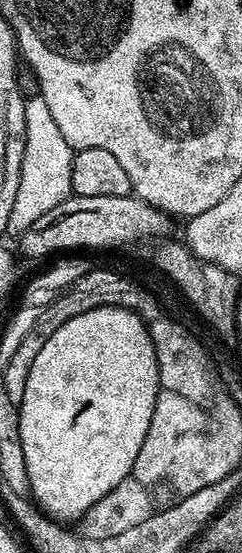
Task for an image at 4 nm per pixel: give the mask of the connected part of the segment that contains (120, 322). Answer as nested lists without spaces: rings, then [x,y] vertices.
[[[100,305],[91,311],[83,311],[71,319],[67,319],[67,323],[63,323],[63,327],[59,327],[43,343],[43,347],[39,348],[39,355],[35,357],[35,361],[31,365],[30,374],[27,375],[26,391],[23,392],[23,399],[19,404],[19,435],[22,439],[23,458],[26,460],[26,474],[29,477],[28,485],[32,500],[48,516],[61,523],[70,523],[69,521],[73,520],[76,522],[82,514],[96,507],[113,488],[124,486],[126,484],[125,476],[127,479],[132,474],[136,456],[140,448],[143,447],[144,440],[151,427],[156,397],[161,390],[159,367],[155,359],[155,347],[151,343],[149,328],[145,326],[145,320],[136,311],[124,309],[122,305]]]

